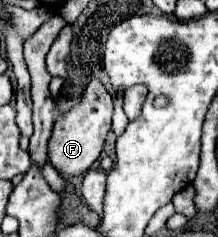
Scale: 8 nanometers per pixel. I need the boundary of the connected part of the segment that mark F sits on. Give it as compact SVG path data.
M89 80L81 100L63 116L57 118L51 140L49 140L49 160L65 176L77 176L87 172L91 164L103 152L107 134L111 132L113 116L113 98L99 80Z

